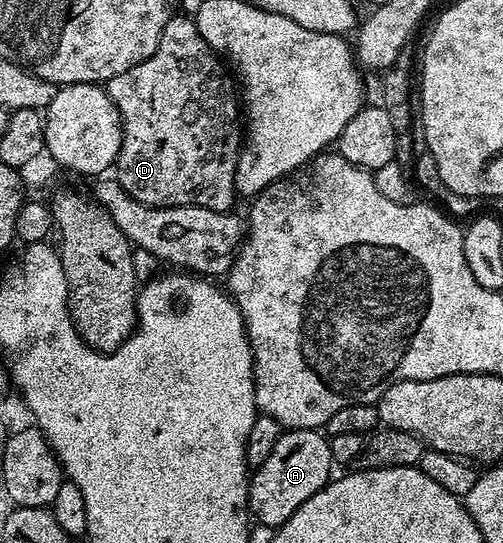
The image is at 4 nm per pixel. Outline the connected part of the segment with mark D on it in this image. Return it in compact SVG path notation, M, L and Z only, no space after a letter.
M174 16L158 40L158 48L142 64L118 72L106 89L120 114L124 128L120 154L114 163L114 177L134 200L147 206L201 206L211 210L233 209L236 193L236 165L242 145L242 106L232 95L224 75L226 66L215 50L202 40L191 17Z

